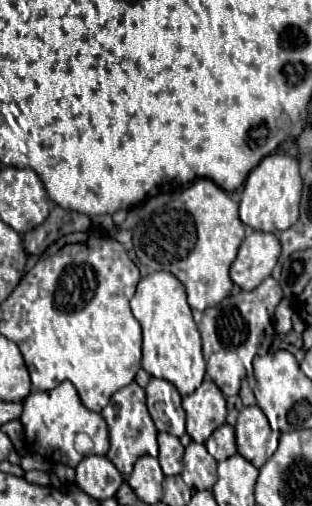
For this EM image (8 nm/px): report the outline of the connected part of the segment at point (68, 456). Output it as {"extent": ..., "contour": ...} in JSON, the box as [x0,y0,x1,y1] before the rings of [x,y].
{"extent":[20,380,110,468],"contour":[[[68,380],[46,392],[36,392],[36,394],[32,392],[24,400],[24,412],[20,416],[20,422],[24,424],[24,430],[26,430],[26,448],[34,454],[40,454],[48,462],[60,462],[74,468],[84,458],[84,454],[78,454],[74,450],[74,436],[78,432],[86,432],[92,438],[94,454],[104,456],[110,448],[108,428],[104,418],[82,404],[74,384]]]}

